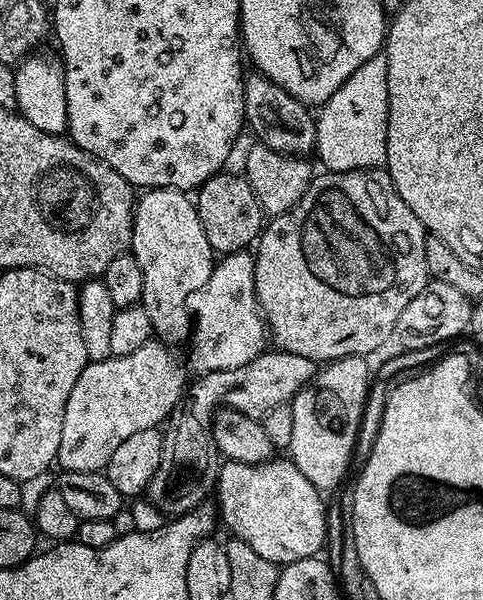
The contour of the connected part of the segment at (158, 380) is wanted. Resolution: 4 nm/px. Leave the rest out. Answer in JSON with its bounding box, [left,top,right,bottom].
[56,340,186,471]

